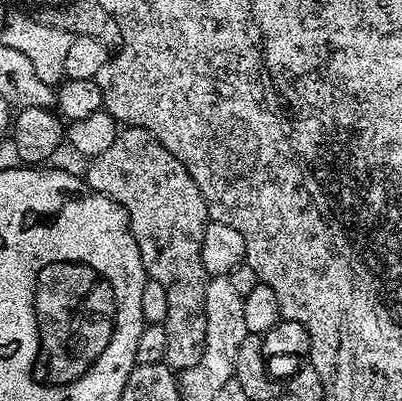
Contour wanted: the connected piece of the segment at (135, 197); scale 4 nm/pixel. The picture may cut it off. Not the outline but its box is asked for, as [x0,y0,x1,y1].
[86,125,210,373]

